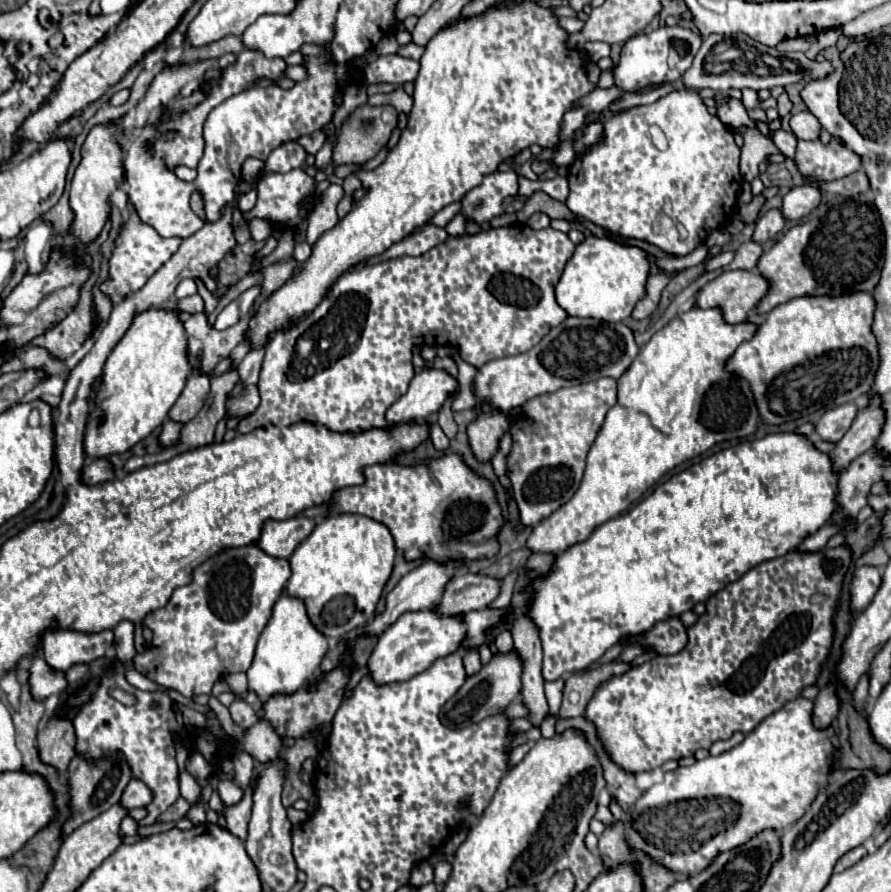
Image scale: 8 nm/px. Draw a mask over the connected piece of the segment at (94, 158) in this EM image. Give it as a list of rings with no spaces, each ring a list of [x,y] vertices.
[[[97,125],[91,129],[87,135],[87,141],[81,149],[81,163],[75,171],[75,177],[71,181],[71,209],[75,213],[75,223],[73,223],[73,233],[81,237],[83,243],[89,243],[95,239],[105,221],[109,219],[109,195],[113,189],[117,189],[119,179],[123,177],[123,153],[117,145],[117,125]]]

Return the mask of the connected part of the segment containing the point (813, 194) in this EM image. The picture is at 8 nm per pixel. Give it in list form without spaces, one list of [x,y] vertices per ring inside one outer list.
[[[811,185],[793,187],[785,197],[781,205],[781,213],[785,221],[799,221],[801,217],[807,217],[817,205],[821,203],[819,189]]]

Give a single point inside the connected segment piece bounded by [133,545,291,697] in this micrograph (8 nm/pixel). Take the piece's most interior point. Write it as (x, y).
(209, 628)

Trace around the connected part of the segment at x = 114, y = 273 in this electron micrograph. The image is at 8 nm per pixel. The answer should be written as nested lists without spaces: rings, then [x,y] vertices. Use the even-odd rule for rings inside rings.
[[[129,205],[129,219],[121,223],[119,235],[115,239],[115,247],[109,259],[109,281],[101,283],[99,289],[105,293],[109,299],[123,299],[135,291],[139,291],[147,279],[165,263],[171,259],[171,255],[179,249],[181,237],[161,237],[151,225],[143,223],[139,215],[135,213],[133,205]]]

